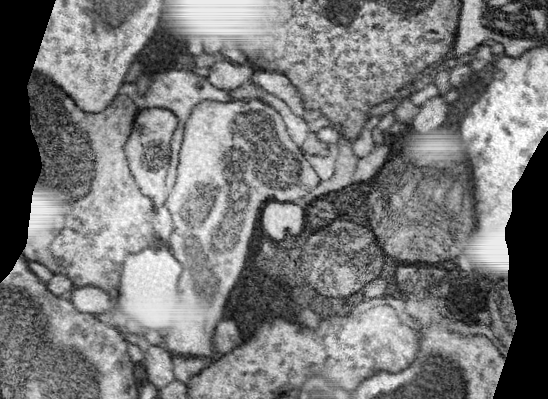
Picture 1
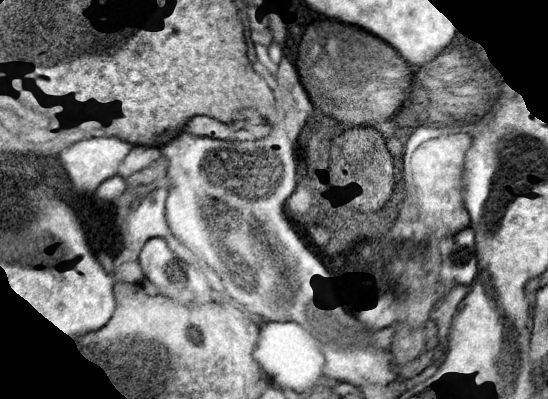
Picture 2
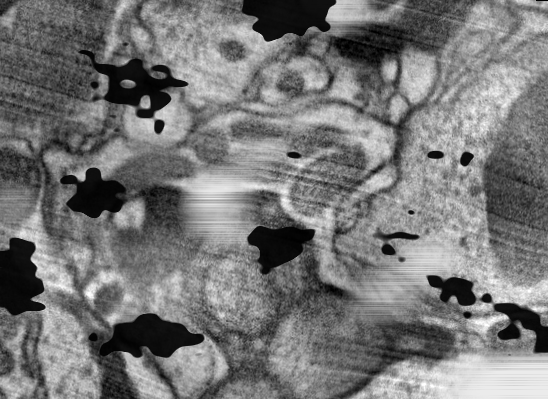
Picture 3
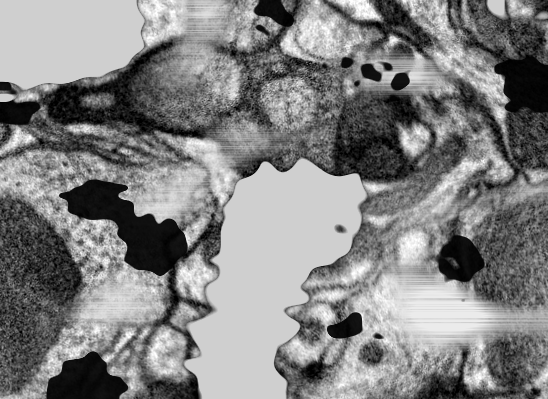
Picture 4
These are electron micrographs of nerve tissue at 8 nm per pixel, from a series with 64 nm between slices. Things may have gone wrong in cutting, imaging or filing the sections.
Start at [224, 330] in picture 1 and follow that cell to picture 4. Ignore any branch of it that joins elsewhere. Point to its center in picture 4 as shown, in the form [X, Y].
[412, 135]

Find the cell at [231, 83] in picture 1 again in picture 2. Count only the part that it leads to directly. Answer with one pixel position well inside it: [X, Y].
[145, 175]

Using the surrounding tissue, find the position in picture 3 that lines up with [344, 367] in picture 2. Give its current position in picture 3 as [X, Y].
[109, 156]

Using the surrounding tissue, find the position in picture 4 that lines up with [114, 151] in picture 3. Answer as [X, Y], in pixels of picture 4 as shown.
[445, 199]

